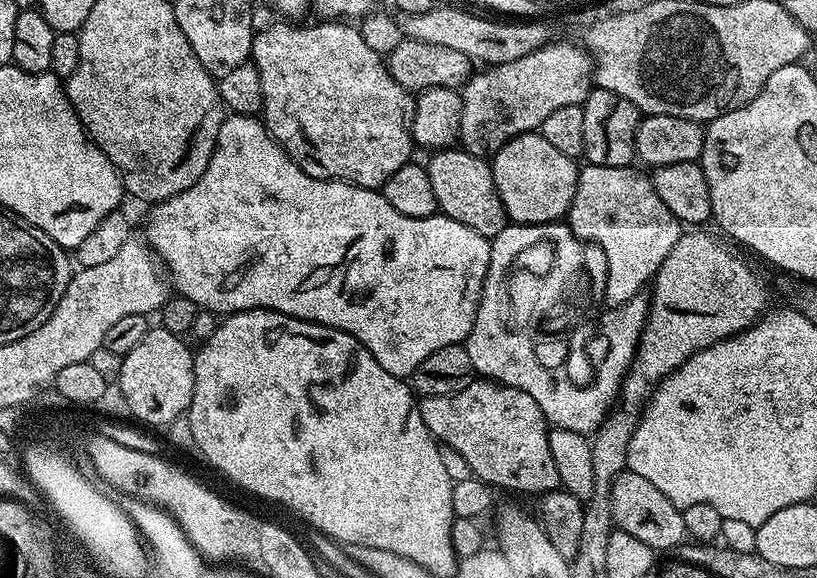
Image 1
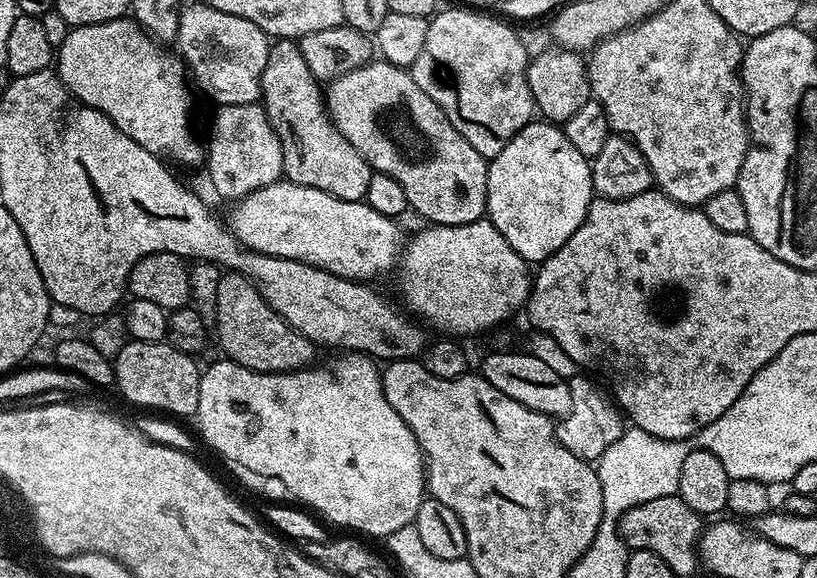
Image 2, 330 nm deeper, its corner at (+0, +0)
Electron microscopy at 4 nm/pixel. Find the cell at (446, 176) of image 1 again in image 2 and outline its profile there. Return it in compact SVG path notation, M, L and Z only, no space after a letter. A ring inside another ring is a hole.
M373 58L368 63L358 66L358 70L350 70L346 74L337 77L336 80L331 81L326 88L326 103L332 125L346 138L346 142L350 142L350 146L354 146L354 150L358 150L358 154L362 154L362 158L372 167L373 172L390 174L390 178L396 179L402 185L402 190L406 190L409 209L413 213L416 211L418 215L425 216L428 219L425 221L429 225L469 224L475 220L485 219L488 210L489 161L482 154L478 154L478 150L474 150L474 146L470 146L470 142L466 142L466 138L462 138L462 134L458 134L458 130L454 130L450 118L446 118L446 114L442 114L438 102L434 102L434 98L430 98L430 94L426 94L426 90L422 90L422 86L418 86L418 82L414 82L409 69L399 68L385 60Z

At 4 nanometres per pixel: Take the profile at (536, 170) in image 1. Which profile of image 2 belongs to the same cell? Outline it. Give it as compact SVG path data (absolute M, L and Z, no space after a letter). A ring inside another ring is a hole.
M533 122L518 130L502 154L491 157L488 165L487 219L529 262L553 256L582 226L593 199L589 157L578 154L563 127L551 122Z

